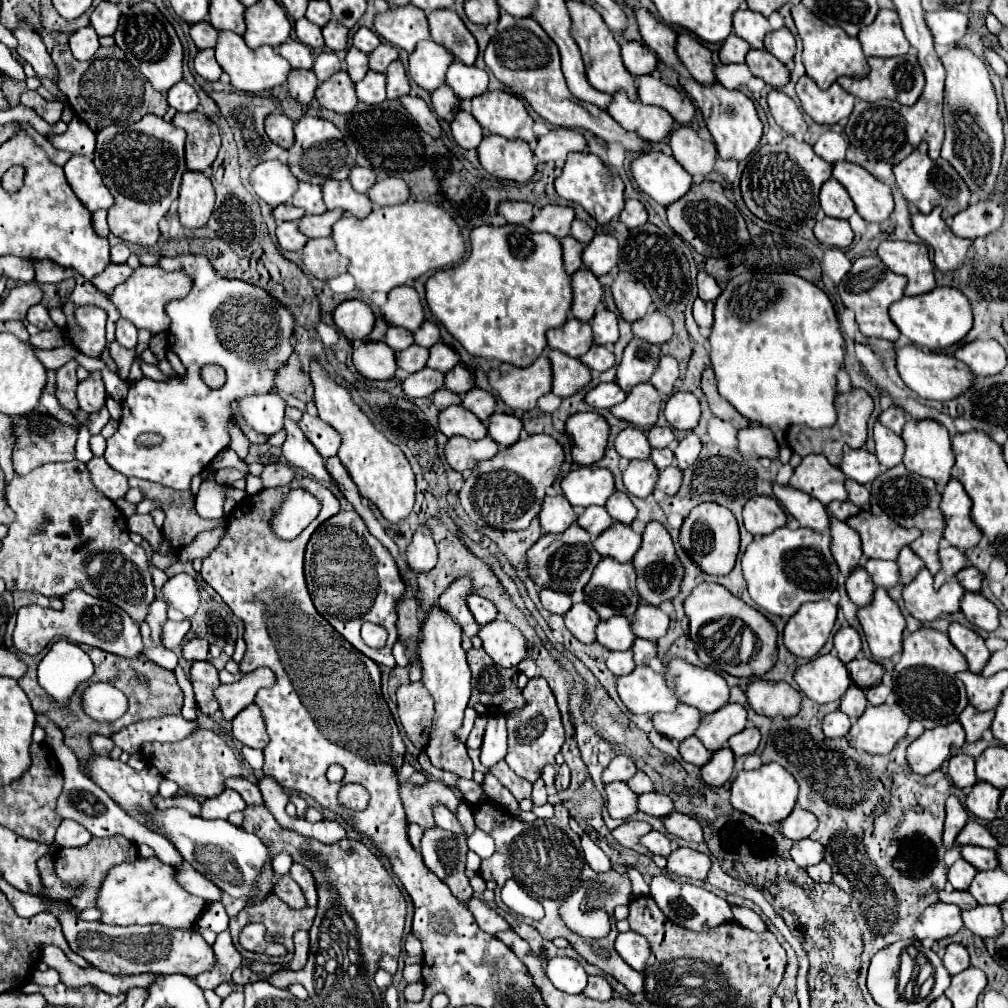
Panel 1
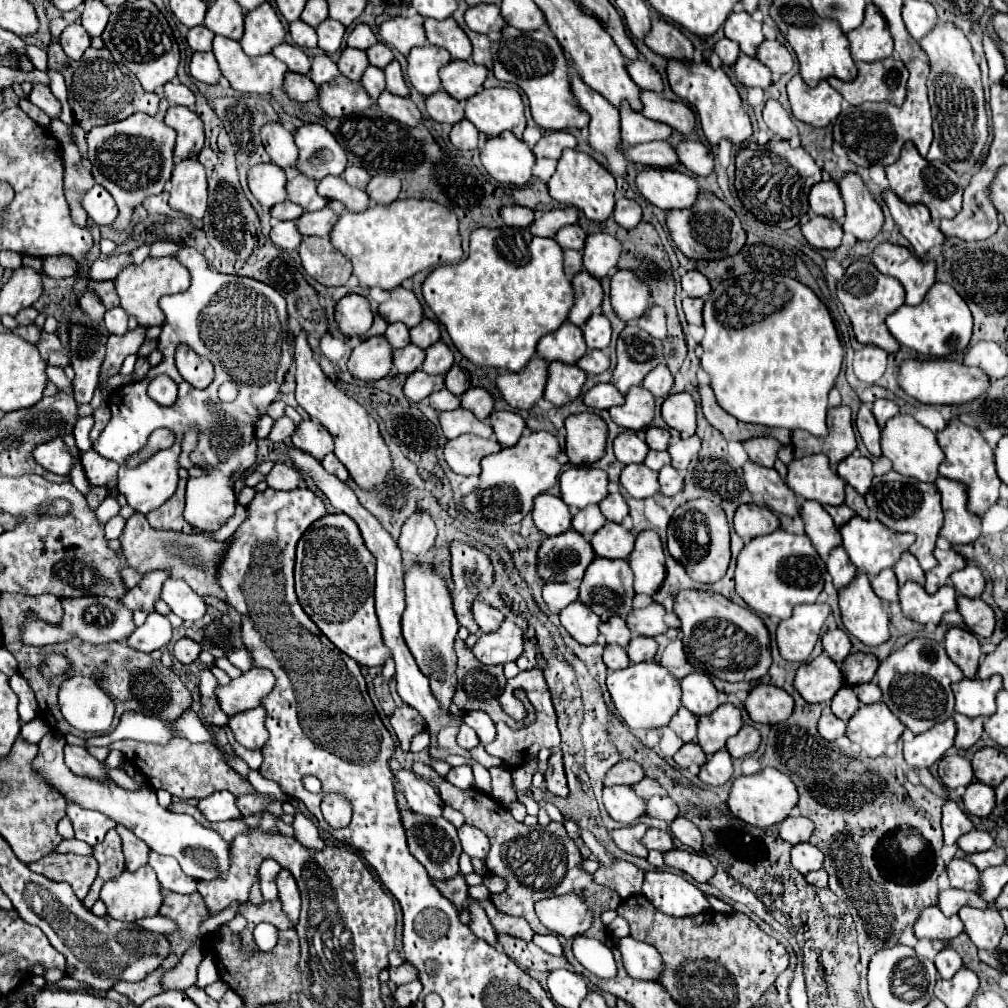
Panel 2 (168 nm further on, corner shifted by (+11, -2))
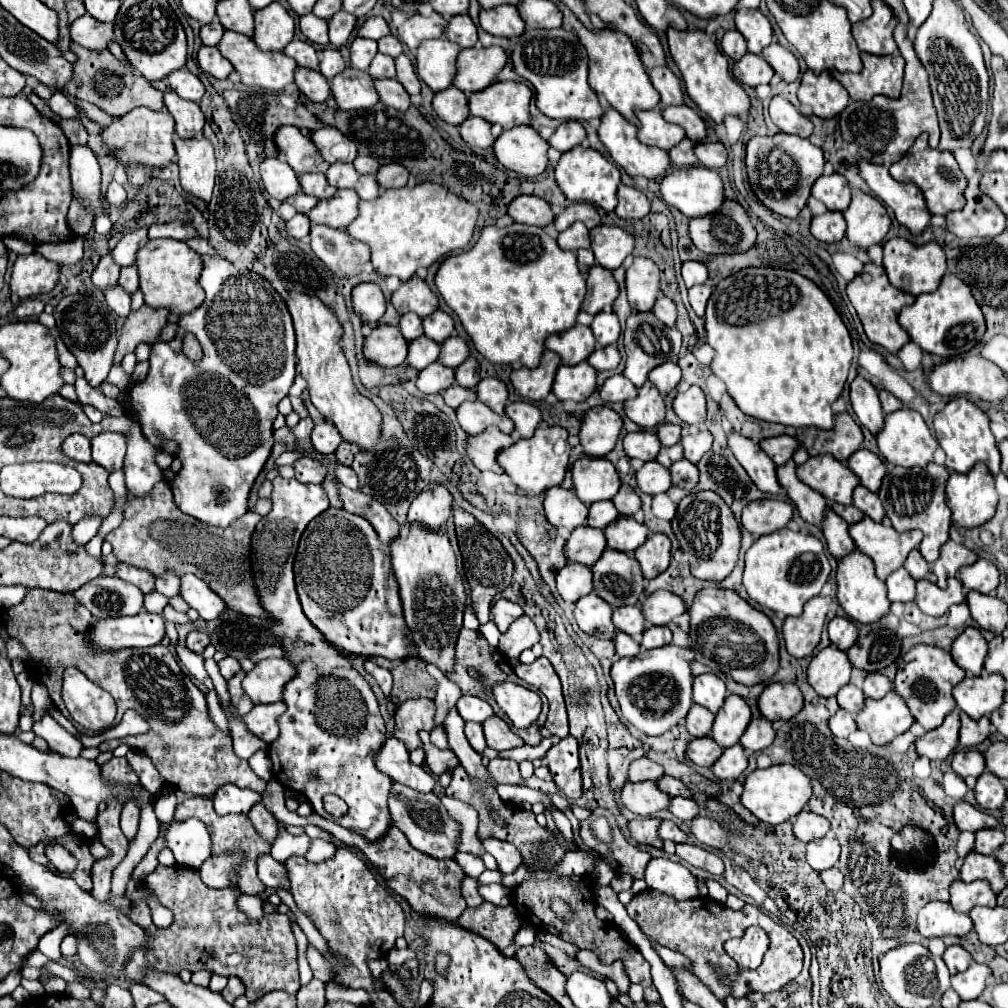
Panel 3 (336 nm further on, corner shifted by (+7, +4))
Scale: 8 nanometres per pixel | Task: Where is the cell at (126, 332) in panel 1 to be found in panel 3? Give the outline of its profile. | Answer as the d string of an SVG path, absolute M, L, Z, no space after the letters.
M117 285L117 287L111 287L109 291L105 291L105 299L107 299L107 305L113 313L117 313L119 317L127 317L131 313L131 297Z

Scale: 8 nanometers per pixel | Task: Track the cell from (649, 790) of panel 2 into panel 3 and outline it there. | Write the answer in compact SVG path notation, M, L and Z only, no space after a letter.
M663 775L663 777L657 781L657 787L659 787L663 793L671 795L671 797L675 797L675 795L691 797L691 793L687 791L687 787L685 787L679 779L673 779L673 777L669 777L669 775Z

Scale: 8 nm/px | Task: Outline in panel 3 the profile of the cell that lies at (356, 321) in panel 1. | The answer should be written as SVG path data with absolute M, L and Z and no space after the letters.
M361 283L353 287L351 303L355 315L365 323L377 323L385 313L385 297L375 283Z

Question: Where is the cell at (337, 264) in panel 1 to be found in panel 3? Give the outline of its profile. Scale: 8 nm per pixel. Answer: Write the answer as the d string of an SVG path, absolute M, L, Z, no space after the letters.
M325 225L311 227L311 249L337 277L353 277L369 261L369 247L365 243Z

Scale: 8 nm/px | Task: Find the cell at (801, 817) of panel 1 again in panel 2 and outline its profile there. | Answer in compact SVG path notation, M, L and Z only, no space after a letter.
M789 815L785 821L779 823L781 839L791 845L809 841L809 837L813 835L813 829L815 829L813 821L809 821L807 817L801 817L801 815Z

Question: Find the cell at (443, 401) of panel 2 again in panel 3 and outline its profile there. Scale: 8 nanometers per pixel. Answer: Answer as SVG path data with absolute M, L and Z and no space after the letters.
M453 383L449 389L443 391L443 399L445 399L445 403L447 403L449 407L457 409L463 401L475 401L477 395L475 395L475 389L465 389L465 387Z

